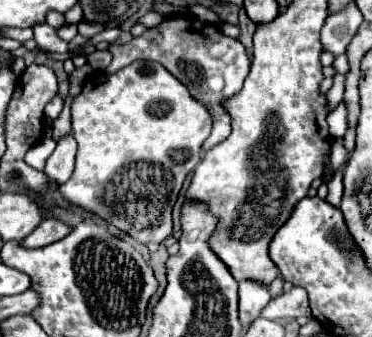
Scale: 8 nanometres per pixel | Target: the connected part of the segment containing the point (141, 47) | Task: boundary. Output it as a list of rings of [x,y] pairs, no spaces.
[[[169,16],[165,22],[161,22],[155,28],[145,30],[139,38],[133,38],[127,44],[110,44],[109,52],[113,54],[111,64],[107,66],[105,74],[115,74],[123,66],[135,62],[135,60],[153,60],[163,64],[175,78],[179,78],[185,86],[189,86],[189,92],[205,102],[213,116],[213,132],[205,140],[203,150],[213,148],[215,144],[223,142],[231,134],[231,116],[223,108],[221,102],[235,96],[245,82],[245,76],[249,74],[249,58],[245,54],[245,48],[239,40],[225,36],[217,28],[203,24],[189,16]]]

